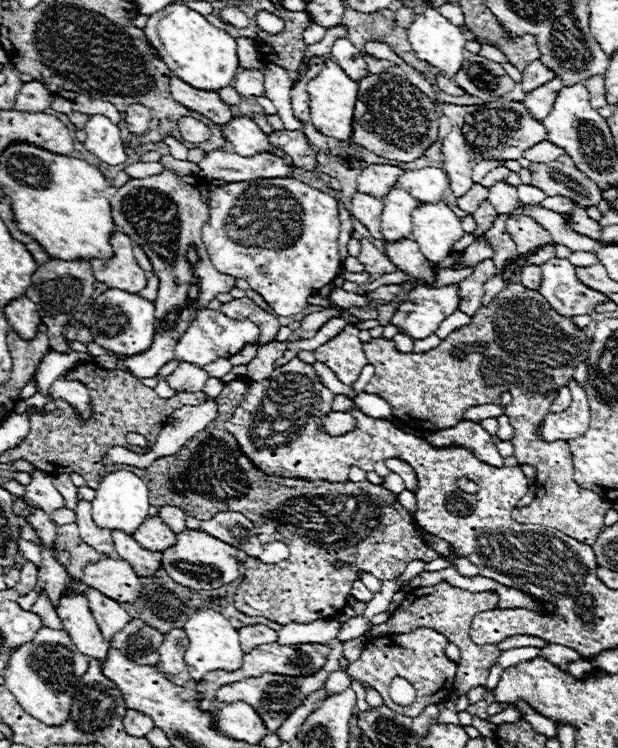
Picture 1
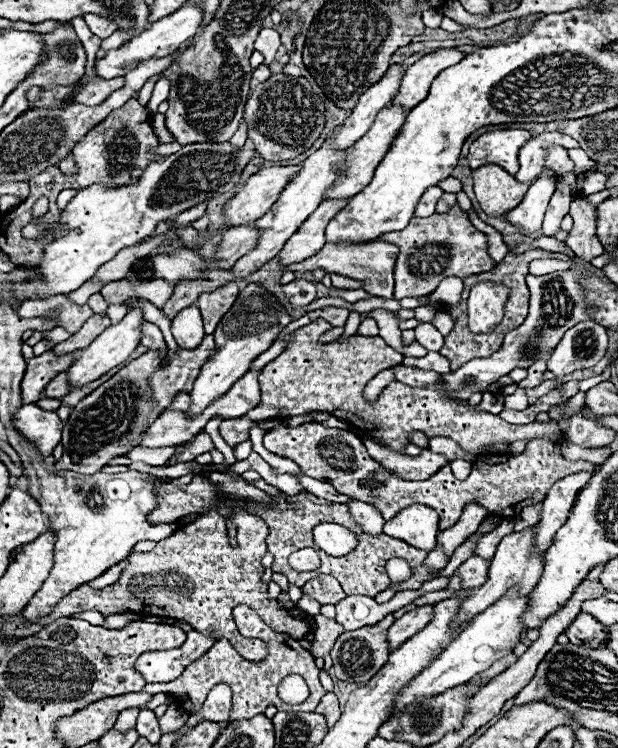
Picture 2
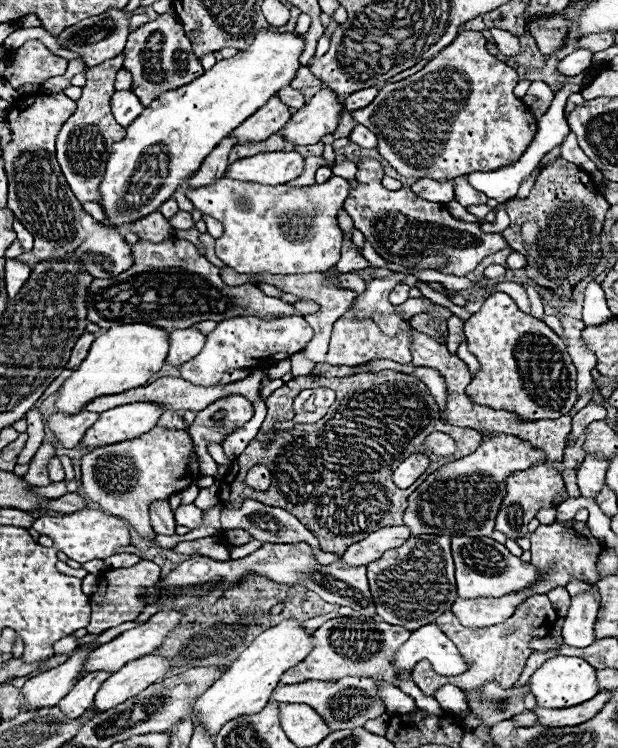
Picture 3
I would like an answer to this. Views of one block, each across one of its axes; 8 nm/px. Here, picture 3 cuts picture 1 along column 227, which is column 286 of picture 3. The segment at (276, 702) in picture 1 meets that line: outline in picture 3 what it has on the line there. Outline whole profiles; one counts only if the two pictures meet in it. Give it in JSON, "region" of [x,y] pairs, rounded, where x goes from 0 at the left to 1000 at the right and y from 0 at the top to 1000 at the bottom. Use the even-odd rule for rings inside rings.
{"region":[[[560,904],[550,909],[495,909],[485,914],[450,914],[440,925],[440,936],[447,939],[489,939],[505,944],[537,976],[550,973],[579,973],[589,971],[595,963],[612,960],[625,952],[621,936],[612,930],[608,909],[605,906],[583,906],[583,904]]]}

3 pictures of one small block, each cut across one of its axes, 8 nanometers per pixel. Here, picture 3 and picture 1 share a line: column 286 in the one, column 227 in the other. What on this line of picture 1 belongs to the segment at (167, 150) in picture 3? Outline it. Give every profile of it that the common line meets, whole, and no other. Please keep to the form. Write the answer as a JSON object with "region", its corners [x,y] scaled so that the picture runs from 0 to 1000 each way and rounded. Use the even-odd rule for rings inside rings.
{"region":[[[278,3],[272,11],[246,19],[233,35],[233,45],[243,61],[265,70],[259,78],[272,86],[272,91],[314,118],[350,123],[379,110],[385,96],[382,53],[369,43],[343,35],[327,19],[304,11],[301,5]]]}

